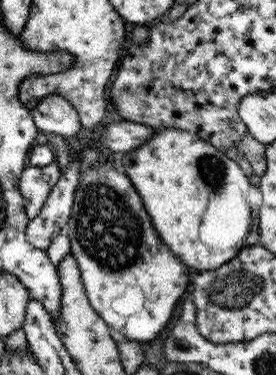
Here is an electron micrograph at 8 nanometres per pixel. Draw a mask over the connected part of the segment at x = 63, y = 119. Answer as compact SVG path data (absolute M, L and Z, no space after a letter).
M49 94L38 101L31 111L32 117L45 132L55 132L63 137L77 137L83 128L78 121L75 106L61 94Z

